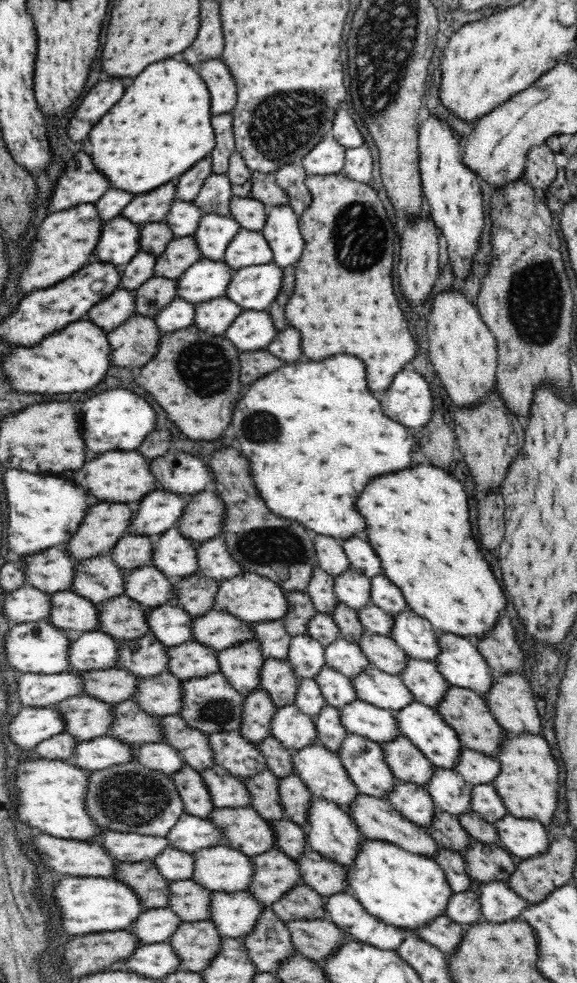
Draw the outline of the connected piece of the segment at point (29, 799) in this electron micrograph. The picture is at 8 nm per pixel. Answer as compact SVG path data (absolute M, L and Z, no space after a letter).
M37 757L23 759L17 766L16 778L14 778L16 794L18 794L17 798L14 798L18 800L18 806L14 806L14 816L17 816L17 820L23 824L33 828L35 832L50 834L56 838L91 842L100 837L106 828L96 825L96 821L86 811L86 803L84 803L88 794L88 774L89 771L86 769L76 767L67 761Z

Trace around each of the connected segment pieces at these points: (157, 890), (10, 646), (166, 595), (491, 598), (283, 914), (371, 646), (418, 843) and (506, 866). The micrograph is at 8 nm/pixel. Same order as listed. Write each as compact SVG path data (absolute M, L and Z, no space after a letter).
M152 861L117 864L114 879L132 887L147 909L166 908L169 906L169 880L158 873Z
M48 621L22 622L10 628L5 640L6 660L10 666L22 672L36 674L62 674L72 669L68 650L71 634L57 630Z
M154 566L124 570L124 595L145 608L176 605L174 583L175 579Z
M414 466L372 480L366 486L366 494L358 500L358 510L368 522L366 540L380 558L383 574L400 588L408 608L429 620L437 632L450 632L464 639L472 637L475 641L488 637L508 600L472 534L468 496L461 482L434 466Z
M299 883L270 908L284 922L290 920L318 920L326 917L326 898L306 884Z
M365 632L356 643L376 668L388 674L400 675L406 668L409 656L391 637Z
M359 793L356 800L346 807L350 817L354 819L356 827L360 833L370 840L382 840L408 851L408 853L423 855L426 858L434 859L439 852L439 845L435 839L428 833L426 827L413 823L404 818L392 805L388 799L376 798L367 794Z
M472 838L471 846L462 852L465 868L475 882L504 882L515 870L511 854L498 845L483 845Z

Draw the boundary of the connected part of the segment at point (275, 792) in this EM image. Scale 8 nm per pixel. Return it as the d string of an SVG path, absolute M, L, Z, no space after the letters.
M262 770L252 778L242 778L246 789L250 791L254 810L258 811L268 821L284 820L286 818L282 803L280 803L280 789L278 777L269 770Z

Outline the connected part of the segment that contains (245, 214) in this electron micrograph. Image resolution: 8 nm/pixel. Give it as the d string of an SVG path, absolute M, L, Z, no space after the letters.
M232 195L230 198L230 215L236 219L241 228L261 231L266 220L266 205L251 197Z

